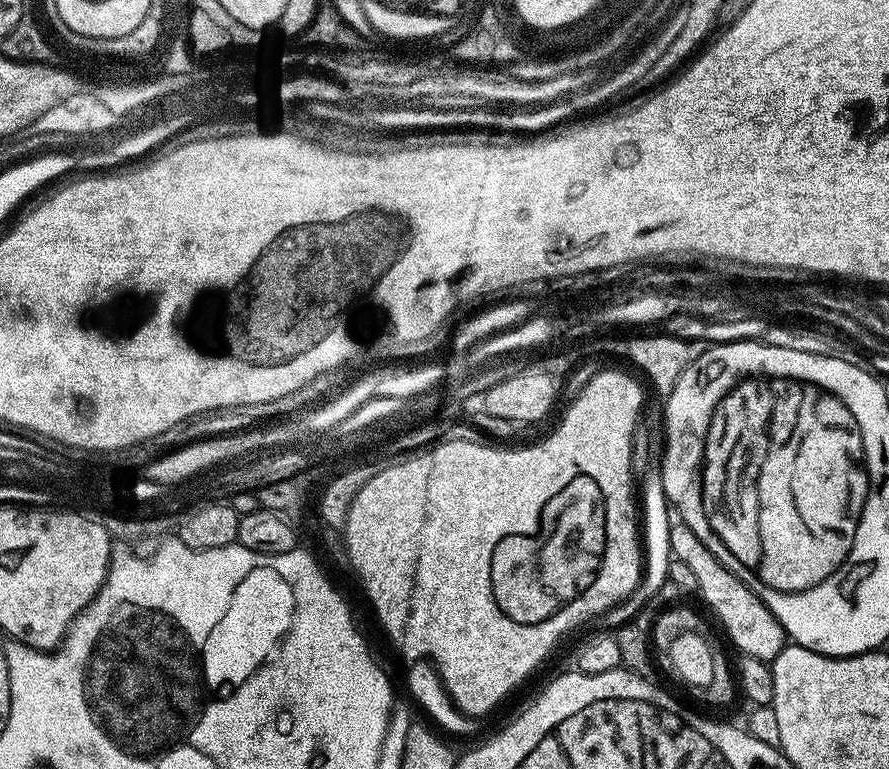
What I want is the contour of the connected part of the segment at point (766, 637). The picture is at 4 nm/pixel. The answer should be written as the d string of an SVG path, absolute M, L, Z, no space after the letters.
M673 519L669 534L672 556L681 560L694 573L698 596L716 611L716 616L720 619L725 634L732 639L737 653L771 662L786 643L786 633L778 618L774 618L774 614L760 601L759 596L754 595L733 572L726 570L726 566L722 566L722 562L718 562L710 550L706 550L704 543L683 520Z

